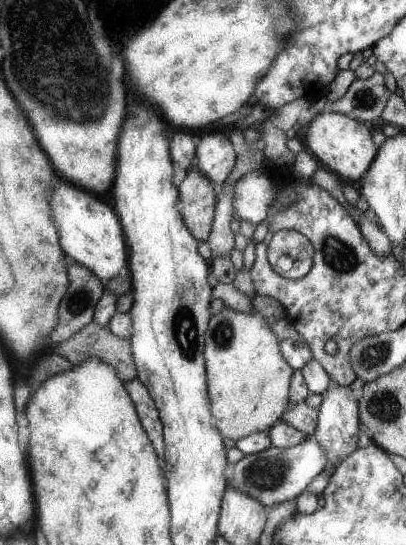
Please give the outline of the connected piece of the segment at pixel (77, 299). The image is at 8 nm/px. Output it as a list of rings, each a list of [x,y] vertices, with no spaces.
[[[78,262],[70,265],[70,289],[61,302],[60,319],[50,336],[54,344],[72,340],[94,320],[98,301],[105,295],[105,285],[92,270]]]

